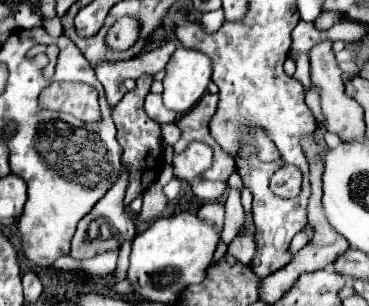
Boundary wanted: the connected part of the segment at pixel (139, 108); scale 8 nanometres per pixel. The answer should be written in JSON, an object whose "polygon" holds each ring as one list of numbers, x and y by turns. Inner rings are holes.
{"polygon":[[141,75,137,79,137,87,133,91,127,91,123,99,117,103,117,107,112,110,112,118,117,127,117,141,123,147,123,169,129,173,129,185,125,193,125,207,129,203,143,195,159,177,161,167,165,167,163,161,163,141,161,141,161,125,155,123,145,111,143,111,143,99,147,97,149,89,153,83,153,75],[149,155,151,155,151,165,149,165]]}

